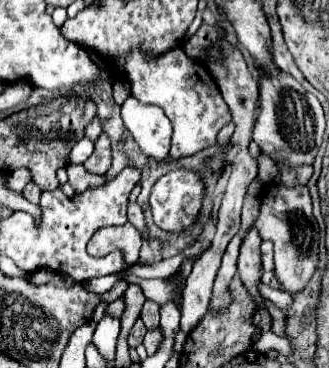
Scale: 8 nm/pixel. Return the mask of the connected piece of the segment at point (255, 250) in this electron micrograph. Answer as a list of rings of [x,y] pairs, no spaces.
[[[251,228],[245,236],[243,236],[243,244],[241,244],[241,254],[239,254],[239,262],[237,262],[237,272],[245,284],[245,288],[249,290],[249,294],[253,294],[257,308],[261,308],[265,304],[263,296],[259,294],[259,284],[261,284],[261,236],[257,234],[255,228]]]

